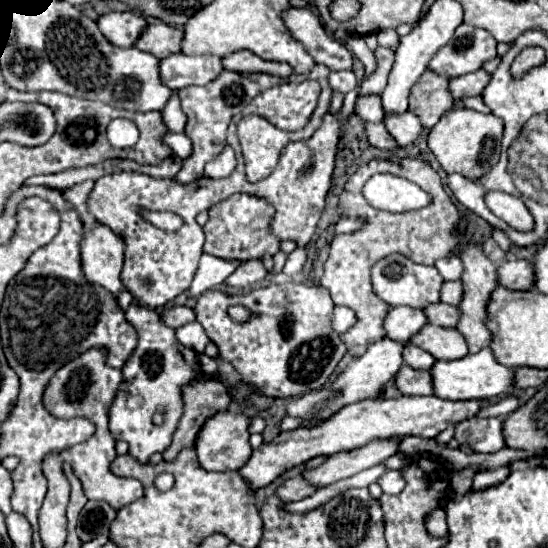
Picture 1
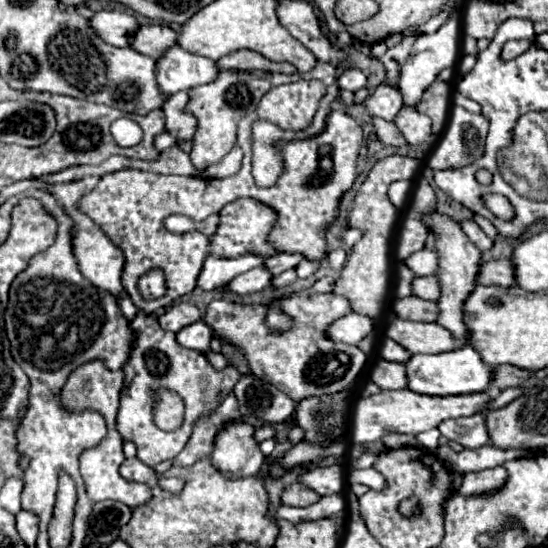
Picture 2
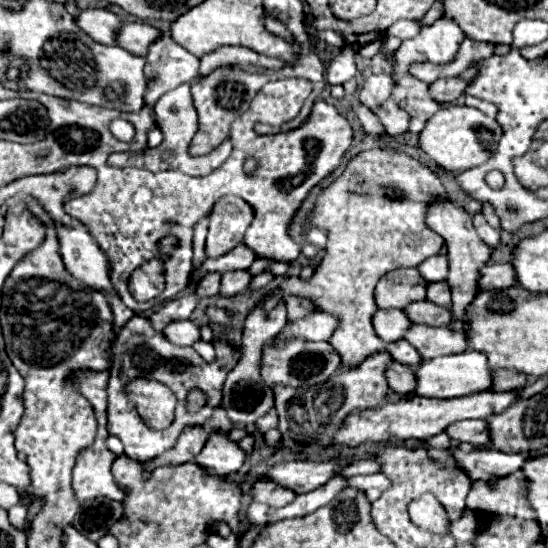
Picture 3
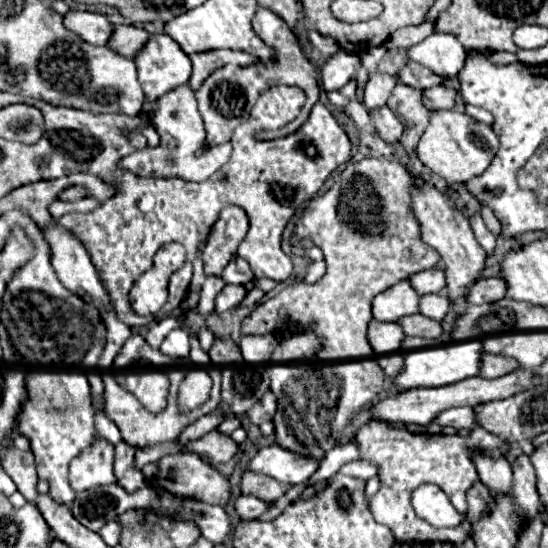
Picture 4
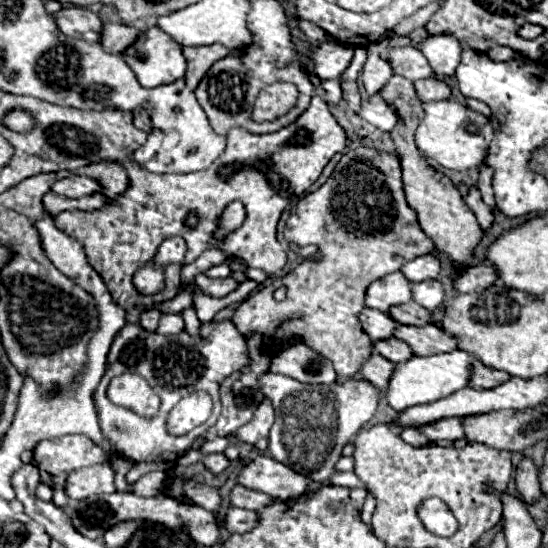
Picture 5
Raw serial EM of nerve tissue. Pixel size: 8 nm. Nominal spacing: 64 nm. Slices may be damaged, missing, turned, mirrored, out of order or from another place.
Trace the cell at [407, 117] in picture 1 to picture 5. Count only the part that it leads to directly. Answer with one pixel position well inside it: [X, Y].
[375, 110]

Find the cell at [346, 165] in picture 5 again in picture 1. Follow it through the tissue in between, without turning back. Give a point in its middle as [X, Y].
[425, 235]

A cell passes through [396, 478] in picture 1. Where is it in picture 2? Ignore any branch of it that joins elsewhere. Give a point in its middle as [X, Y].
[371, 478]

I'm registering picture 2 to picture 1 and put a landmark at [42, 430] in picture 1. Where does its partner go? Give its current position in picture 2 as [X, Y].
[50, 432]

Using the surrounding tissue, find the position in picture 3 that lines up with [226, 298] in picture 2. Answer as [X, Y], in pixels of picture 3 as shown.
[218, 296]

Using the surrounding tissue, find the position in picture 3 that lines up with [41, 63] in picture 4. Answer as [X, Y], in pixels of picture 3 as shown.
[41, 61]

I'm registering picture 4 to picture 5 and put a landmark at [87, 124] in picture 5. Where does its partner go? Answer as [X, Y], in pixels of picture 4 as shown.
[87, 128]

